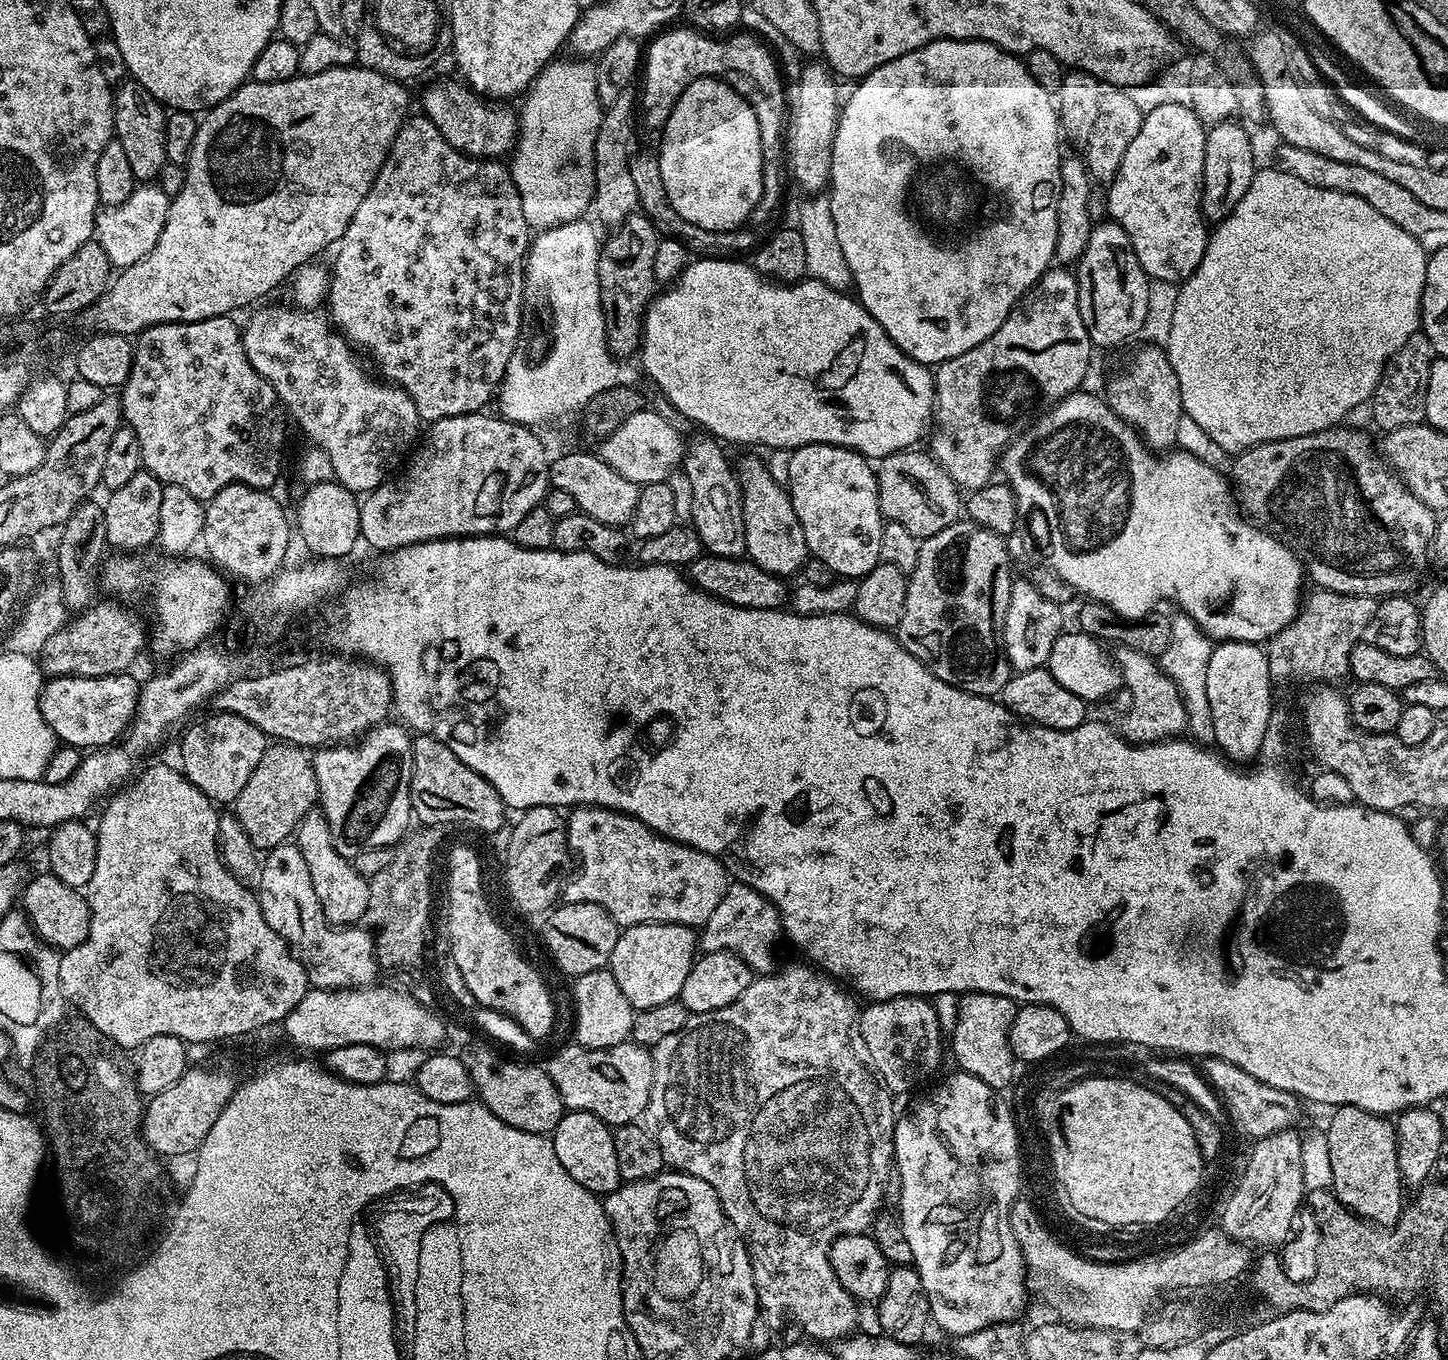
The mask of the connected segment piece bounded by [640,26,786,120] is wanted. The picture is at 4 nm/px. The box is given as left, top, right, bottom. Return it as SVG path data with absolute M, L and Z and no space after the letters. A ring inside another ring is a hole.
M690 26L671 27L660 35L653 37L644 50L644 67L642 70L642 94L640 104L646 108L649 118L665 120L675 106L686 86L700 77L735 76L744 74L756 82L762 96L782 112L785 111L783 75L776 60L765 46L752 33L734 32L724 37L706 35L703 31Z

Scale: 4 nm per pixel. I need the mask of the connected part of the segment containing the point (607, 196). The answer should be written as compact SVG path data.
M631 91L623 92L618 102L607 105L600 117L600 129L596 135L594 160L596 170L596 186L592 198L592 208L596 216L604 224L618 226L626 222L637 211L639 196L631 174L632 157L637 155L636 148L636 116L632 107L637 107L637 97Z

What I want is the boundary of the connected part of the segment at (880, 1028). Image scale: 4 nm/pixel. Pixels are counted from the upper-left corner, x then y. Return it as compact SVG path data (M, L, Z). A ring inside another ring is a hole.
M899 996L889 1000L878 1000L867 1005L868 1009L863 1009L858 1020L858 1040L864 1043L864 1048L868 1051L867 1059L872 1059L871 1067L875 1075L879 1077L885 1088L893 1094L908 1092L915 1084L923 1082L927 1076L932 1076L936 1072L936 1067L940 1064L940 1055L946 1052L946 1036L942 1031L940 1015L936 1013L936 1005L931 999L922 996Z

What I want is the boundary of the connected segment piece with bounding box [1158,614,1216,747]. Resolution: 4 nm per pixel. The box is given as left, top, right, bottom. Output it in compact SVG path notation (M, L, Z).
M1183 614L1175 615L1171 624L1170 645L1158 658L1161 671L1175 682L1183 694L1184 705L1188 716L1187 733L1189 737L1204 747L1215 745L1214 718L1210 711L1210 702L1206 693L1207 667L1213 643L1201 628L1190 617Z

